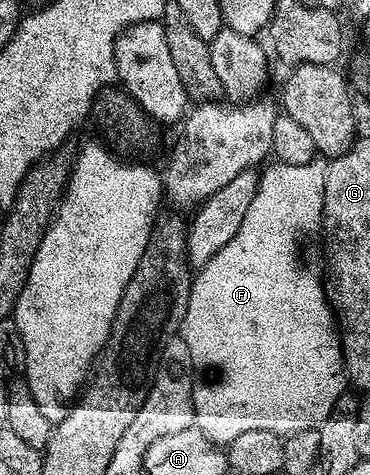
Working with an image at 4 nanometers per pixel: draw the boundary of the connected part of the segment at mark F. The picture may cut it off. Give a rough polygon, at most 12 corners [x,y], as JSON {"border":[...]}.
{"border":[[328,162],[268,164],[194,274],[195,425],[318,429],[345,391]]}

